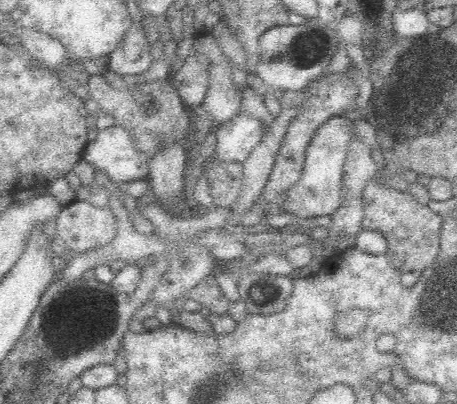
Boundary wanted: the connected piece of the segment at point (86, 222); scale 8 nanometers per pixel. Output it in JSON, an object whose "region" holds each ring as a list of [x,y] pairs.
{"region":[[[75,200],[62,207],[52,227],[75,254],[106,246],[117,234],[117,221],[109,205],[96,207],[89,200]]]}

